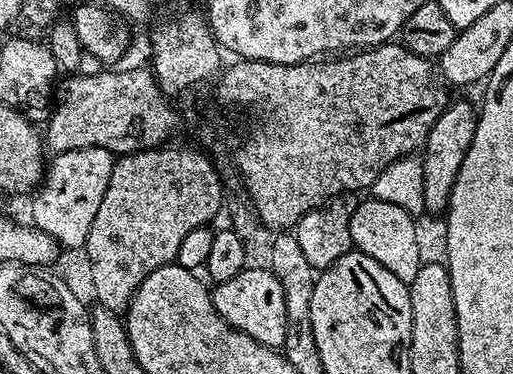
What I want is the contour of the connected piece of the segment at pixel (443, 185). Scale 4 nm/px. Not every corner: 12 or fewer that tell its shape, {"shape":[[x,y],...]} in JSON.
{"shape":[[452,99],[421,149],[424,206],[446,213],[479,113]]}

